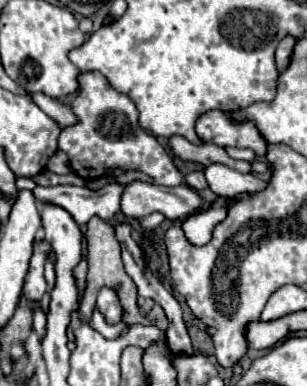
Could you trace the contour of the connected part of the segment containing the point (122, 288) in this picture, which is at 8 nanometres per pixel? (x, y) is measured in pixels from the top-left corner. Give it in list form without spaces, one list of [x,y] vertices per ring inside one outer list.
[[[93,217],[89,223],[87,223],[87,263],[89,263],[89,271],[87,271],[87,287],[85,287],[85,293],[83,293],[83,299],[77,307],[77,313],[79,313],[79,319],[81,323],[89,323],[91,321],[91,313],[95,309],[95,299],[97,299],[97,293],[101,287],[109,287],[109,289],[115,289],[117,291],[117,297],[121,301],[121,307],[123,307],[123,323],[127,323],[129,327],[135,325],[135,323],[149,323],[145,321],[145,317],[139,313],[139,307],[137,307],[137,289],[135,289],[135,283],[131,281],[131,277],[127,277],[125,269],[123,269],[123,261],[119,259],[119,241],[115,239],[115,231],[109,223],[101,221],[99,217]]]

